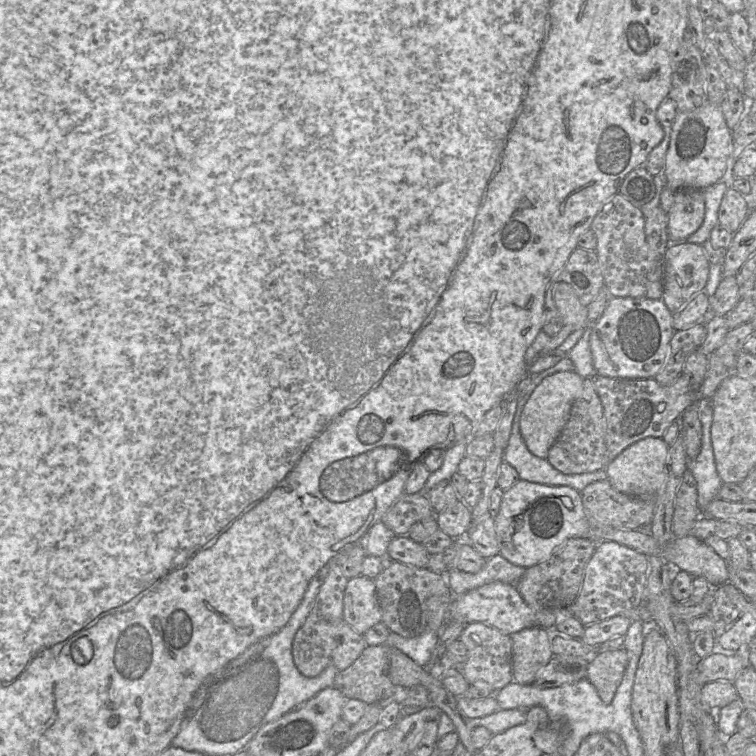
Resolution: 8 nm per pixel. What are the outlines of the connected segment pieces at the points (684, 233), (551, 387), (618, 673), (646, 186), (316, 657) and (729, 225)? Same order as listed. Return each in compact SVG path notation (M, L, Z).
M680 189L674 193L674 203L667 212L670 240L686 240L702 225L705 199L698 189Z
M575 371L556 372L544 378L527 400L520 416L520 433L528 450L536 457L547 459L551 446L568 420L573 402L582 392L583 380Z
M624 647L599 652L589 663L586 678L595 687L605 705L612 702L627 664L628 654Z
M639 166L625 176L618 193L640 208L655 196L653 177L645 166Z
M331 561L327 576L319 587L309 614L297 630L292 641L293 662L305 677L318 676L329 664L332 664L332 652L336 647L335 627L343 620L343 597L348 579L344 577L339 566Z
M729 187L721 200L717 217L718 224L735 233L745 221L749 213L745 196L735 188Z

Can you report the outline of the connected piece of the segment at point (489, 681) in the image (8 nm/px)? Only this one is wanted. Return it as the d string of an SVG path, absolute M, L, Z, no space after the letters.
M473 622L464 626L459 640L467 649L467 660L460 672L473 686L489 686L497 692L513 681L512 678L512 642L511 637L489 625Z

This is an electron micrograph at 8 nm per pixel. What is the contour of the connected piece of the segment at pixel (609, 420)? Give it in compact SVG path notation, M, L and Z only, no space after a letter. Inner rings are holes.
M708 356L708 369L698 390L694 390L687 376L681 374L674 382L666 386L657 383L654 378L622 379L597 374L590 377L603 407L605 418L605 444L608 463L624 449L647 437L662 438L666 429L681 418L683 412L698 400L711 400L719 385L729 377L729 370L721 359Z

